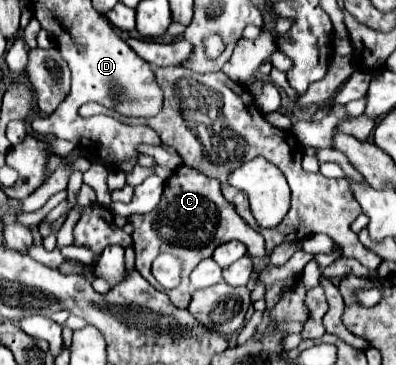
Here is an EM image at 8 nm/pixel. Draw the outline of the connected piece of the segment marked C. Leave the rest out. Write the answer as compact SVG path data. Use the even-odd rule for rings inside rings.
M179 166L177 170L173 170L173 174L165 180L165 190L163 190L161 202L155 210L151 210L149 214L131 214L127 218L127 222L131 222L135 228L133 242L135 242L135 254L137 254L137 260L135 260L137 272L149 284L153 284L157 290L167 292L169 300L179 308L187 308L189 300L191 300L191 282L189 282L191 270L203 258L209 258L219 244L229 242L229 240L239 240L245 244L251 258L267 256L263 236L239 218L235 208L223 198L219 182L213 178L207 178L205 174L201 174L199 170L195 170L191 166ZM161 252L171 252L173 256L177 256L183 262L181 284L173 290L165 290L151 276L151 262Z

